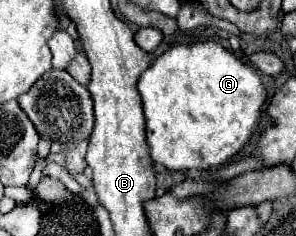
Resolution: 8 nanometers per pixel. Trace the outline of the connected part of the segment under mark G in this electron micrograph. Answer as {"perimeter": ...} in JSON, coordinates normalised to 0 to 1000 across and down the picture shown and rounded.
{"perimeter":[[[720,174],[591,191],[564,208],[497,301],[483,301],[463,377],[483,419],[510,665],[524,691],[544,691],[578,725],[706,725],[794,665],[868,555],[882,453],[902,428],[902,386],[882,352],[882,326],[841,275],[814,267],[787,225]]]}

